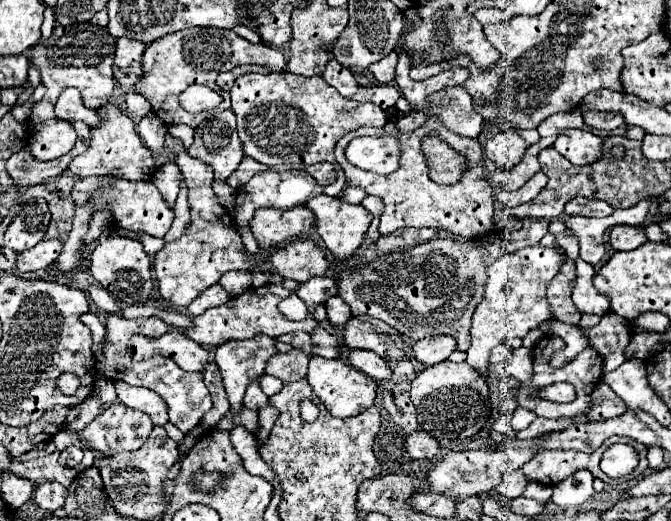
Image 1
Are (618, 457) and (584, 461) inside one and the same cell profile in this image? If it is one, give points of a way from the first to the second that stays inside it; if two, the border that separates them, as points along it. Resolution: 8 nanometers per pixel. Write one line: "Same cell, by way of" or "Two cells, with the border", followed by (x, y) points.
Two cells, with the border (604, 451), (599, 464), (600, 469), (611, 479), (626, 477), (632, 474), (639, 465), (639, 451), (630, 441)

